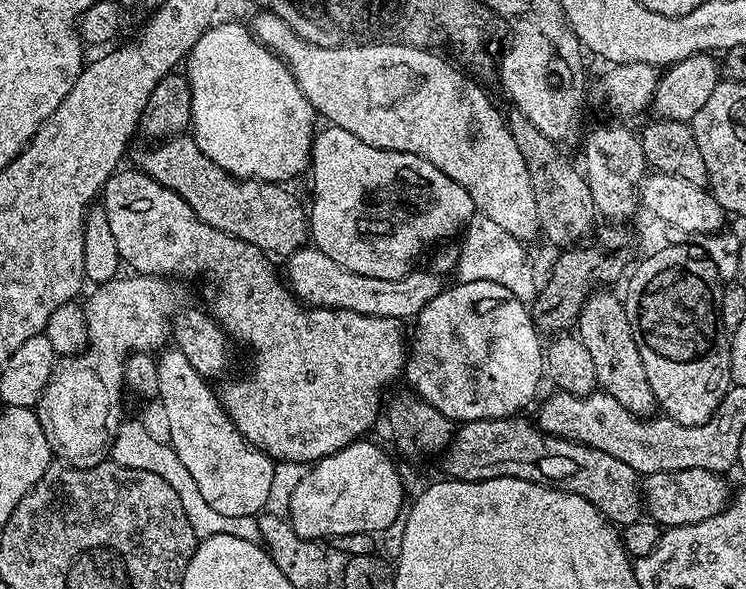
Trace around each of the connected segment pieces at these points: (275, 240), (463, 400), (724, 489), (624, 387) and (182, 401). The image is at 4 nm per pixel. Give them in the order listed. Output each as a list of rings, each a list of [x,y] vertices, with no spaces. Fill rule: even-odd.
[[[188,134],[174,136],[171,140],[148,147],[152,148],[137,154],[136,161],[134,161],[135,167],[139,171],[145,172],[150,178],[154,178],[162,186],[174,190],[174,194],[181,196],[190,208],[210,226],[231,236],[237,236],[239,240],[250,242],[273,257],[289,258],[309,243],[310,212],[305,201],[303,204],[288,189],[291,187],[285,186],[283,183],[271,184],[265,180],[237,180],[229,172],[222,170],[222,166],[218,166],[218,162],[210,162],[210,158],[206,158],[206,154],[202,154],[196,141]]]
[[[479,280],[478,282],[459,282],[453,283],[454,286],[445,287],[443,292],[438,294],[438,298],[434,298],[434,302],[430,302],[415,317],[416,324],[416,341],[410,344],[410,359],[406,364],[406,378],[412,381],[411,387],[415,389],[415,393],[421,400],[425,400],[430,406],[441,410],[452,410],[448,408],[492,408],[496,404],[496,400],[528,400],[532,396],[532,392],[536,392],[540,388],[540,379],[543,381],[546,376],[544,366],[545,349],[542,347],[542,336],[537,331],[529,305],[525,301],[520,300],[516,296],[509,296],[506,286],[498,286],[498,282],[486,282]]]
[[[674,470],[650,474],[642,484],[647,515],[664,530],[706,522],[706,518],[714,518],[714,514],[728,506],[730,491],[724,480],[727,479],[721,473],[710,470]]]
[[[628,322],[616,324],[616,328],[592,328],[592,324],[579,326],[580,341],[590,350],[590,358],[594,358],[594,370],[598,370],[597,385],[610,398],[618,398],[626,410],[641,418],[648,418],[657,411],[658,405],[654,398],[654,390],[650,390],[650,382],[646,378],[646,366],[642,366],[642,358],[638,354],[638,346],[634,342],[632,333],[628,331]]]
[[[175,350],[161,351],[156,365],[158,366],[158,388],[160,394],[158,404],[164,407],[164,420],[168,423],[167,443],[171,444],[174,454],[178,454],[182,466],[190,470],[194,483],[202,493],[202,498],[218,514],[226,514],[226,518],[242,518],[243,516],[258,517],[265,511],[266,500],[269,497],[270,485],[273,483],[275,463],[271,456],[267,456],[261,448],[248,443],[234,422],[228,417],[228,412],[220,403],[220,397],[214,391],[207,379],[190,366],[186,354]]]

